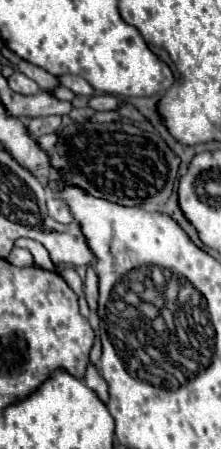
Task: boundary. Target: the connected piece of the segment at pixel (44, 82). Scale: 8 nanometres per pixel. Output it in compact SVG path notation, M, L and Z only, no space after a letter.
M20 61L18 63L18 71L22 71L26 77L30 77L32 81L38 83L40 89L54 89L58 85L58 79L50 73L46 73L44 69L38 69L36 65L30 65L28 61Z

